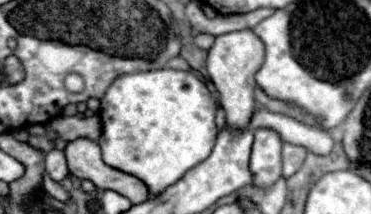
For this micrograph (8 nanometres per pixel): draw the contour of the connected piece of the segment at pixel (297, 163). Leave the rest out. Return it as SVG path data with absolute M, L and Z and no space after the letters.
M286 143L284 147L282 147L282 163L284 163L284 177L288 179L288 177L292 177L300 167L302 167L302 163L304 163L304 159L306 159L306 149L304 147L294 147L294 145L290 145L290 143Z

